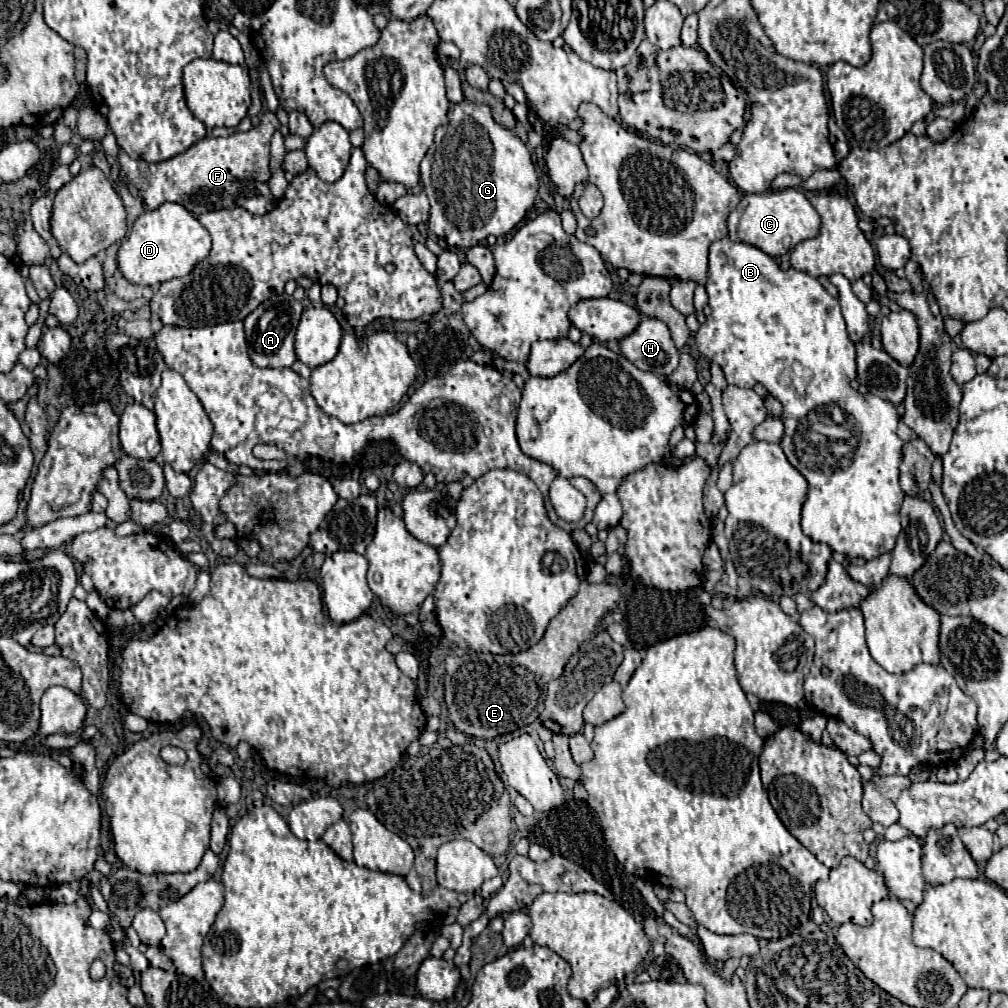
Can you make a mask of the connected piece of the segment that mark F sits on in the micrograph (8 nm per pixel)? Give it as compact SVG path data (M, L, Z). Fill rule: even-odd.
M264 112L260 126L248 132L234 132L226 138L206 136L192 144L186 152L156 164L132 160L124 150L120 150L118 164L124 176L130 180L130 184L134 184L134 188L138 190L146 208L154 210L164 202L178 202L194 216L200 216L202 212L236 206L236 194L240 190L242 178L262 178L262 182L268 182L270 140L276 128L280 128L278 118L272 112Z

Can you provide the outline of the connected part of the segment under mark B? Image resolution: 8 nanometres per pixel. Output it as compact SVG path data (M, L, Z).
M720 238L710 246L710 268L708 268L708 282L706 282L706 292L710 298L710 308L712 314L708 316L706 324L700 326L700 330L696 332L696 348L702 356L706 356L710 362L718 364L728 380L728 384L732 386L740 386L740 388L752 388L756 384L762 384L768 388L768 392L772 396L776 396L782 406L782 418L784 418L784 426L786 426L786 434L780 442L788 462L808 480L808 498L804 502L802 508L802 530L806 536L810 536L814 542L822 542L828 544L834 552L846 554L850 560L856 558L864 558L864 560L874 560L886 552L890 552L896 544L896 538L900 534L900 504L904 500L904 492L900 490L898 484L898 466L900 466L900 458L902 458L902 440L896 434L896 426L898 426L898 412L890 402L884 402L882 398L876 398L874 394L858 394L852 386L850 380L852 376L856 376L856 348L852 344L852 340L848 338L846 332L846 322L842 318L840 312L840 304L836 298L832 298L826 288L820 284L818 278L808 276L806 272L800 270L780 270L780 266L762 250L742 244L742 242L732 242L730 238Z

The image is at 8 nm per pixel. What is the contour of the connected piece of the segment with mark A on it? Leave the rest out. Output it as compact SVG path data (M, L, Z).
M282 294L276 298L270 298L268 302L262 302L254 312L250 312L244 320L246 338L248 338L248 350L250 358L260 368L288 368L294 364L294 334L298 328L302 316L302 304L294 300L290 294Z

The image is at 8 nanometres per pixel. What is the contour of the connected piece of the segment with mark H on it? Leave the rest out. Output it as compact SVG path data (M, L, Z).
M642 318L640 326L620 340L622 354L640 370L656 376L670 376L678 366L678 348L662 320Z

